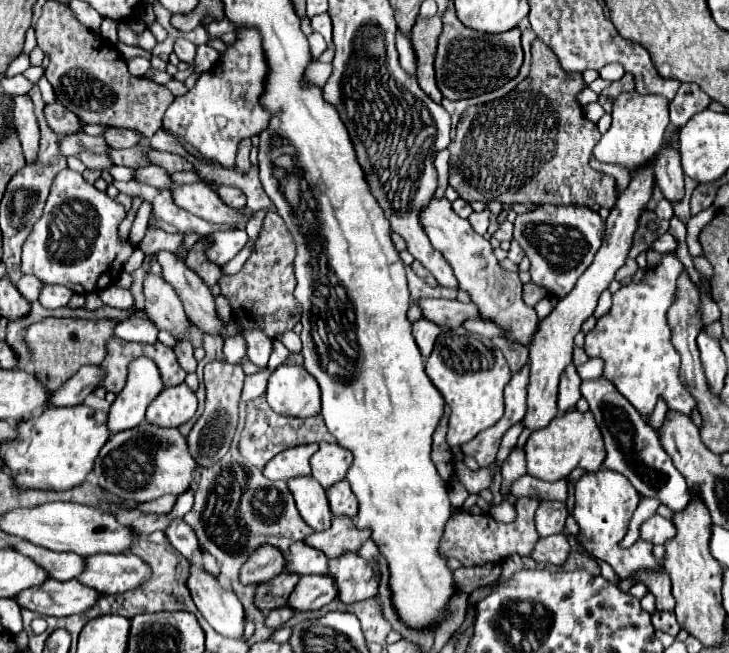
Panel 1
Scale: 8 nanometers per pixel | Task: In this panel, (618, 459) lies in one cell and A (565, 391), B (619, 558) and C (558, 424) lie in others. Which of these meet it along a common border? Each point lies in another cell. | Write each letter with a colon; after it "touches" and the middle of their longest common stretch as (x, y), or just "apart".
A: touches (579, 389)
B: touches (625, 477)
C: touches (599, 429)

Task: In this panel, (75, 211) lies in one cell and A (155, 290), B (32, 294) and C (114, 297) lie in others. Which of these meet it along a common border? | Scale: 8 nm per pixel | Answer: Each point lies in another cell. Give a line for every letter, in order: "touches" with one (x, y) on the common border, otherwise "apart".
A: apart
B: touches (35, 277)
C: touches (107, 287)

